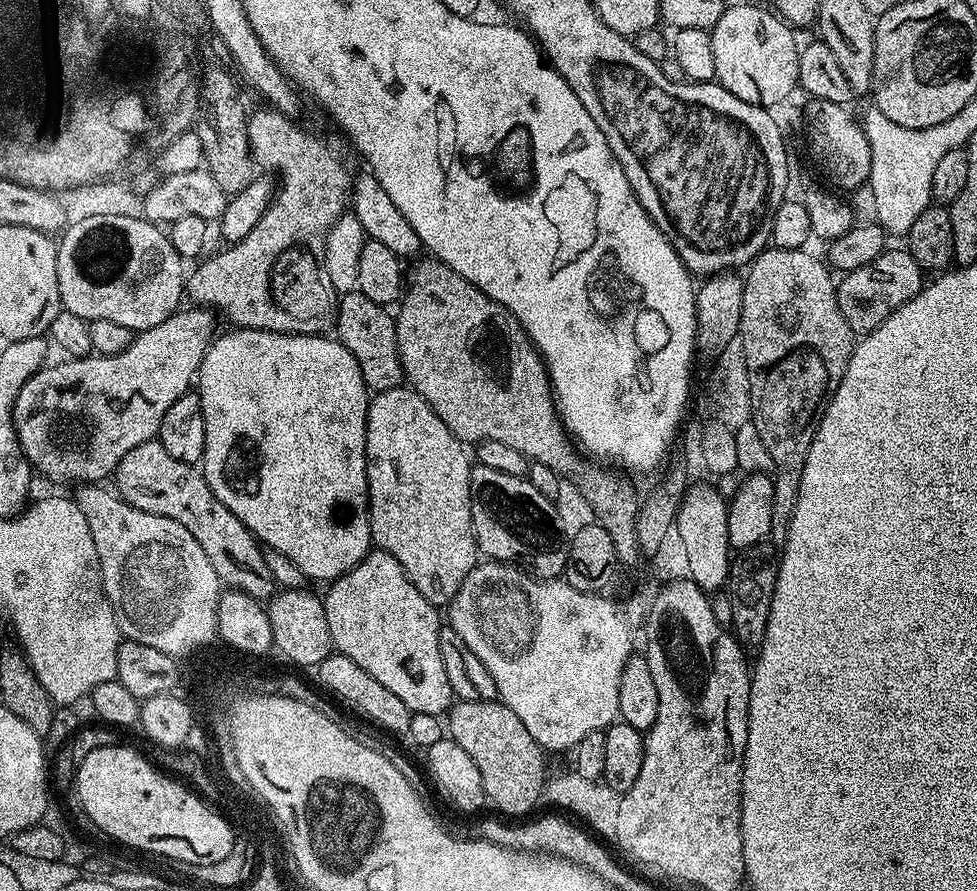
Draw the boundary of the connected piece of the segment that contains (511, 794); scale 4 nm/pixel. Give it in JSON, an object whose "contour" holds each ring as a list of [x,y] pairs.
{"contour":[[[499,699],[494,700],[456,700],[446,713],[446,732],[466,754],[470,754],[470,759],[474,761],[474,766],[478,766],[478,774],[482,774],[482,790],[484,791],[487,803],[493,804],[500,813],[508,818],[524,818],[529,815],[535,804],[541,803],[541,796],[546,781],[544,774],[545,749],[534,738],[530,738],[530,730],[522,726],[518,714],[510,710]]]}

